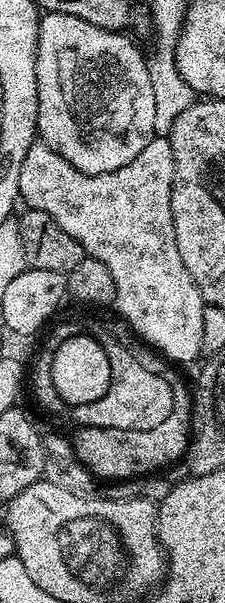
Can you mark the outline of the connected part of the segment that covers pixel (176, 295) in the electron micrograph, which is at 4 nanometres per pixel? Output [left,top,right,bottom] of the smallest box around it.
[17,136,206,364]

